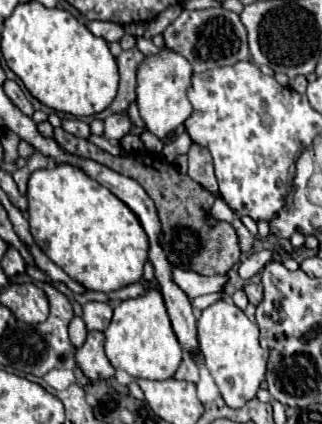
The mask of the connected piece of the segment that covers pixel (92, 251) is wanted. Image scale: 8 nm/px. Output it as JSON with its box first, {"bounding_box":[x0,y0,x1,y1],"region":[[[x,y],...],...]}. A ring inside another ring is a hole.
{"bounding_box":[26,164,150,292],"region":[[[58,164],[56,168],[36,170],[28,180],[26,198],[30,232],[36,244],[72,280],[100,292],[112,292],[142,280],[150,242],[138,216],[80,168]]]}

